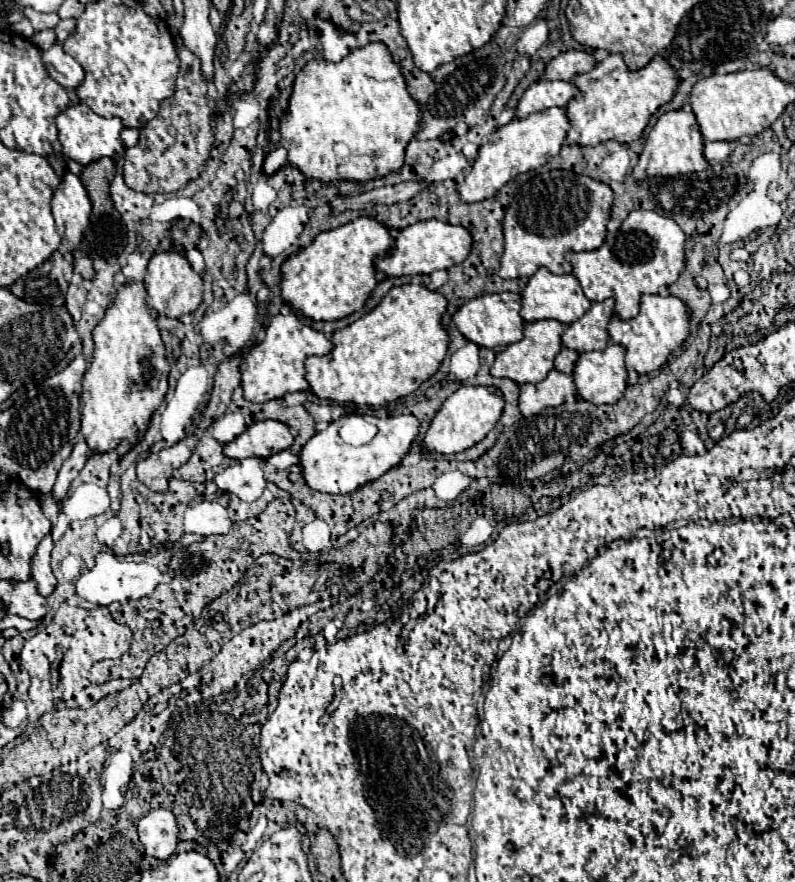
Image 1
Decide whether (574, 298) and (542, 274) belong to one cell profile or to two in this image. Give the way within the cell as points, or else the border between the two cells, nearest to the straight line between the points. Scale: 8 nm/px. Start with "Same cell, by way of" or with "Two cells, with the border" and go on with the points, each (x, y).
Same cell, by way of (572, 300)

